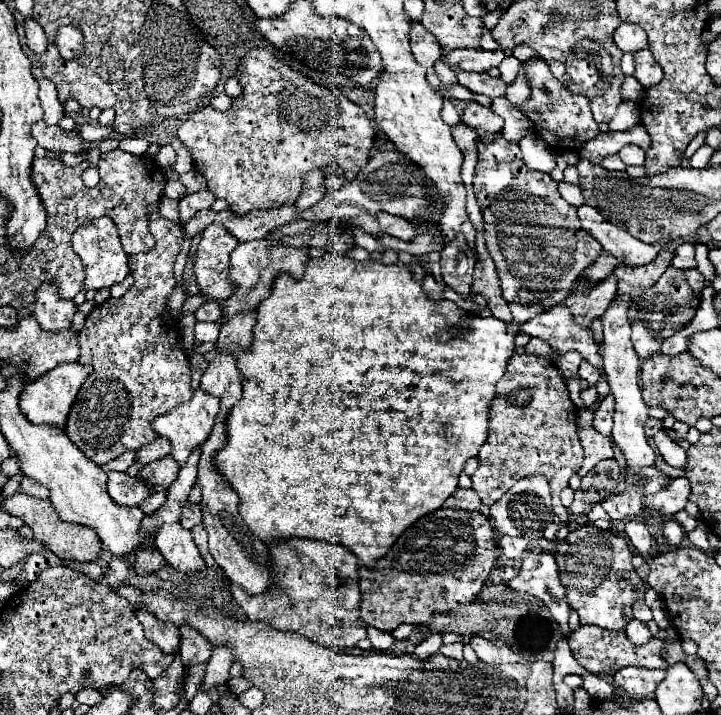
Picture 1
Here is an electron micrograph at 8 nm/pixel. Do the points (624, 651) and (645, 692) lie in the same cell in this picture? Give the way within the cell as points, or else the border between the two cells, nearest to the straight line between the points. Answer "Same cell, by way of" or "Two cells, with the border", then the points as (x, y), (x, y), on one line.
Two cells, with the border (610, 678), (614, 676), (614, 672), (617, 671), (617, 669), (622, 669), (623, 667), (633, 666), (647, 668), (650, 670), (666, 670)

